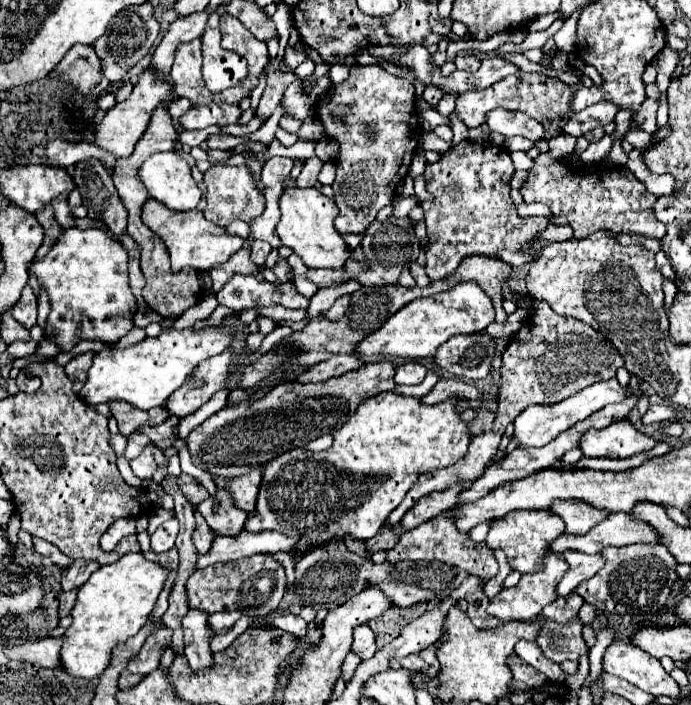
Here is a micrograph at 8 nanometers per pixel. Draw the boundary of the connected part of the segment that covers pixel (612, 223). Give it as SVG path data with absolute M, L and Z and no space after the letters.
M553 163L549 167L535 165L529 169L527 181L519 189L525 203L545 203L555 217L569 221L577 239L589 237L599 229L611 233L635 233L645 237L661 239L667 233L667 227L655 217L653 205L657 201L651 195L643 181L639 181L627 167L601 167L593 171L573 169L567 163Z

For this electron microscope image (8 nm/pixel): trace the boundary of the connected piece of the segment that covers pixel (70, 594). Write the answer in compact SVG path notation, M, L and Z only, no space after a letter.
M71 589L71 591L63 591L61 597L59 597L59 617L65 617L71 613L73 605L77 601L77 589Z

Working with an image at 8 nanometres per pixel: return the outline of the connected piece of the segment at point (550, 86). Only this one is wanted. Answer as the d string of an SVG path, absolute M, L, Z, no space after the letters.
M513 73L509 77L505 77L503 81L497 81L495 85L487 87L487 89L479 89L479 91L465 91L459 95L457 99L457 113L461 117L461 121L467 127L479 127L485 121L485 113L501 107L507 111L521 111L527 113L529 117L533 117L535 121L539 121L545 129L543 139L555 139L557 135L563 133L563 127L569 121L569 113L571 113L571 101L573 101L573 91L567 83L563 83L557 77L545 77L541 73Z

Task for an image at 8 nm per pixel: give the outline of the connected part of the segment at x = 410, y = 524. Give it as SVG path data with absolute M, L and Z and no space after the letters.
M467 483L467 485L453 485L453 487L449 487L449 489L441 491L441 493L429 493L427 497L419 499L419 501L405 513L401 525L403 525L407 531L411 531L411 529L415 529L417 525L429 521L431 517L437 517L439 513L455 507L455 505L457 505L457 495L459 495L459 491L465 489L465 487L469 487L469 485L471 485L471 483Z

